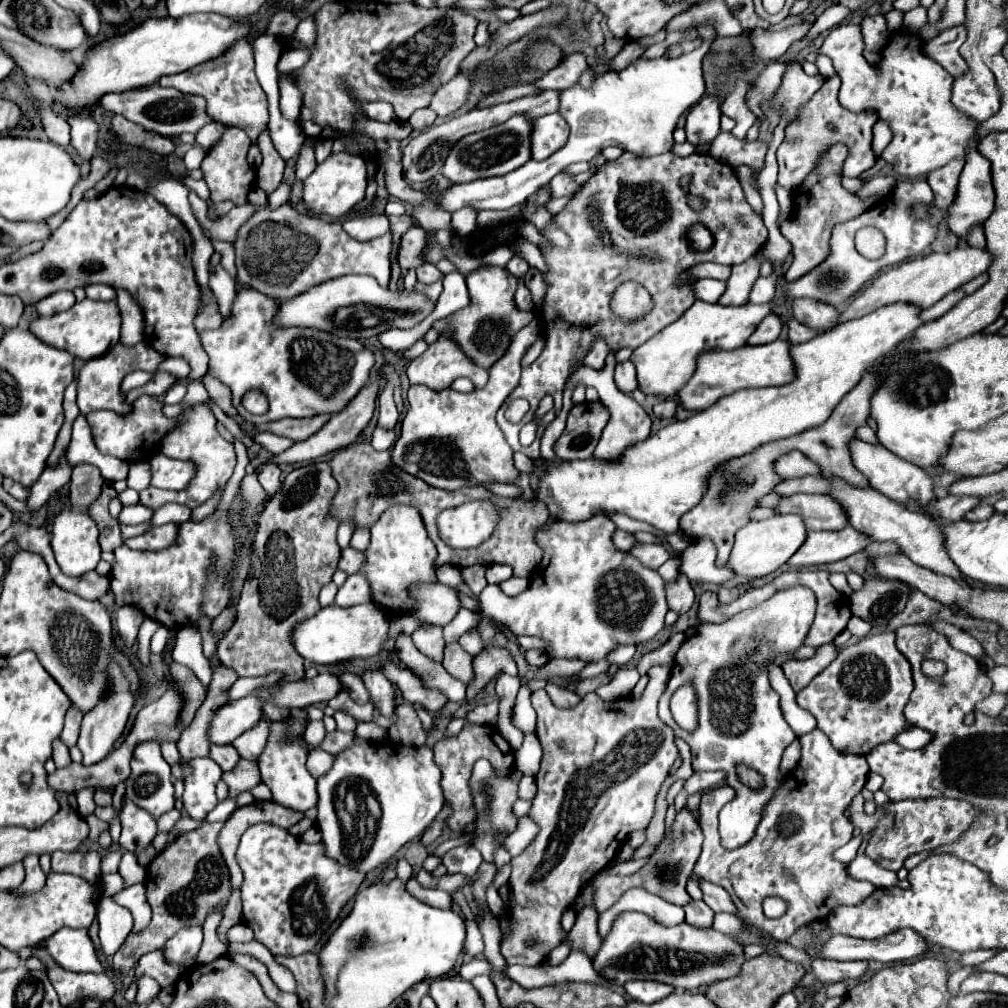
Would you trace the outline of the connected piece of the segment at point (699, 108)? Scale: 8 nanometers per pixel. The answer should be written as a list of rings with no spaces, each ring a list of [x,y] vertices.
[[[703,97],[687,113],[687,123],[685,123],[687,141],[693,145],[711,143],[721,131],[719,117],[721,117],[721,109],[717,97]]]

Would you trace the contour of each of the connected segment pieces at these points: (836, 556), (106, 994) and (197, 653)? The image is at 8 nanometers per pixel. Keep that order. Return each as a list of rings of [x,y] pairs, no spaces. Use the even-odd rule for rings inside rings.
[[[847,525],[841,531],[809,531],[801,549],[787,561],[793,567],[835,563],[863,551],[873,539]]]
[[[43,947],[35,949],[33,955],[39,957],[39,961],[45,965],[45,971],[47,971],[55,991],[59,993],[59,1001],[63,1007],[69,1007],[71,1003],[75,1003],[79,999],[105,1001],[115,995],[115,983],[103,973],[91,975],[91,973],[67,971],[67,969],[59,967]]]
[[[187,625],[187,627],[177,631],[175,647],[173,647],[173,659],[179,665],[185,665],[191,671],[195,671],[195,675],[203,683],[203,687],[207,687],[211,683],[213,669],[211,669],[209,661],[203,655],[201,633],[199,633],[199,629],[195,625]]]

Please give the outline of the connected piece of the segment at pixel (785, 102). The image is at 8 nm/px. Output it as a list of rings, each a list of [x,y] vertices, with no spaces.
[[[795,59],[787,61],[787,71],[783,75],[783,83],[777,91],[777,95],[773,97],[771,105],[777,107],[777,111],[787,109],[791,119],[797,117],[797,111],[803,103],[807,103],[823,85],[825,77],[821,75],[805,75],[801,65]]]

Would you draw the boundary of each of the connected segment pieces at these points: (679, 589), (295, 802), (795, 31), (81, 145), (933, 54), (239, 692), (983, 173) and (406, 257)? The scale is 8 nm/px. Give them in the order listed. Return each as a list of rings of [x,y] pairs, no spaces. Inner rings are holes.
[[[679,573],[675,581],[667,581],[665,593],[667,593],[667,605],[675,613],[687,613],[695,601],[695,591],[685,573]]]
[[[273,721],[269,727],[269,739],[267,747],[257,759],[261,781],[271,789],[273,801],[277,805],[283,805],[287,809],[295,811],[307,811],[317,805],[317,781],[311,777],[311,773],[305,767],[309,749],[303,741],[287,741],[287,733],[283,733],[283,721]]]
[[[801,23],[801,25],[793,25],[787,27],[783,31],[761,31],[755,29],[749,33],[753,45],[755,45],[755,53],[763,59],[777,59],[779,55],[783,55],[791,43],[803,39],[807,35],[807,31],[811,29],[811,23]]]
[[[71,115],[67,117],[67,123],[71,127],[71,145],[83,159],[91,159],[97,149],[97,123],[87,115]]]
[[[953,27],[953,29],[943,31],[935,39],[931,39],[925,47],[925,55],[931,57],[933,61],[937,61],[951,77],[957,79],[957,77],[963,77],[969,71],[967,63],[959,55],[961,43],[963,43],[961,27]],[[951,37],[955,37],[955,39],[951,41]]]
[[[279,672],[270,673],[265,677],[239,677],[230,689],[229,700],[233,701],[243,698],[260,686],[273,685],[279,681],[281,677],[283,677],[283,673]]]
[[[979,151],[969,153],[957,189],[957,199],[949,209],[949,229],[965,239],[969,229],[983,223],[993,211],[993,185],[989,161]]]
[[[411,227],[405,231],[397,251],[397,263],[401,269],[417,269],[425,261],[421,259],[421,251],[427,243],[427,233],[421,227]]]

